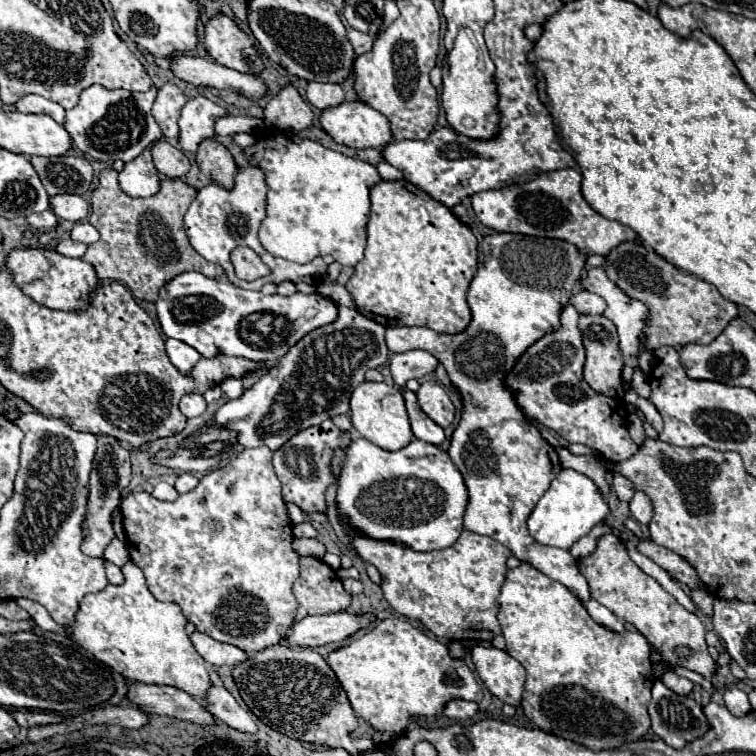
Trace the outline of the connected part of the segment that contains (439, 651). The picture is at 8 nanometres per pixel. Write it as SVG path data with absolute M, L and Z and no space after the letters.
M385 619L379 621L369 633L365 633L361 639L351 641L343 645L341 649L327 655L329 667L335 671L339 683L343 685L349 703L357 717L365 719L371 727L379 731L389 731L401 735L407 729L409 717L425 717L427 721L433 721L435 715L443 709L443 705L449 699L467 699L479 703L483 699L483 689L475 679L475 673L467 667L463 659L453 659L449 655L449 649L445 643L441 643L437 637L427 635L425 631L413 627L411 623L405 623L401 619Z

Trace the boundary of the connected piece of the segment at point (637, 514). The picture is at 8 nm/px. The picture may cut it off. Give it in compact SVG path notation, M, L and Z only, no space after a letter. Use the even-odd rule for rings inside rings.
M637 491L629 503L629 509L633 513L633 517L639 521L639 523L649 523L651 517L653 517L653 503L651 499L643 493L643 491Z

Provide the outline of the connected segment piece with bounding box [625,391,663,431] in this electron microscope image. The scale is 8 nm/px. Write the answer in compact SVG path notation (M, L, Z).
M633 391L625 393L625 399L629 399L629 403L637 405L637 407L645 413L647 421L655 427L655 431L661 431L661 429L663 429L663 419L661 419L661 415L659 415L657 407L655 407L649 399L643 399L643 397L639 397L639 395L637 395L637 393L633 393Z

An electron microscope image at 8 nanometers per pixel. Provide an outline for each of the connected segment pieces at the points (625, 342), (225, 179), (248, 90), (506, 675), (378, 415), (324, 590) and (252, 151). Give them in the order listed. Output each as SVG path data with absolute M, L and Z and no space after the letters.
M601 267L591 269L581 283L587 291L597 293L607 301L607 309L603 315L615 323L623 355L637 355L637 349L641 349L641 327L647 317L647 307L641 301L629 299L621 289L617 289L617 285L607 279Z
M203 139L203 143L199 143L197 165L215 183L219 183L227 189L233 187L237 165L235 165L233 155L229 153L229 149L225 145L221 145L219 141Z
M171 55L169 61L171 61L171 73L177 79L187 81L191 85L229 89L235 93L243 93L245 97L251 97L251 99L259 99L267 91L265 83L259 77L243 75L235 69L217 65L215 61L205 59L205 57Z
M483 645L471 647L471 659L481 681L493 695L497 695L503 703L519 705L525 683L525 669L517 659L513 659L503 649Z
M365 381L353 391L353 395L351 395L351 423L359 431L361 437L369 439L371 443L375 443L387 451L397 451L413 439L413 433L409 427L409 417L407 417L405 403L403 403L403 395L397 387L391 387L387 383Z
M301 557L301 575L293 583L293 595L299 603L295 621L305 615L321 615L343 611L351 603L351 595L343 589L337 573L315 557Z
M265 129L261 133L255 133L255 139L257 143L253 147L247 147L245 151L251 155L253 161L257 161L257 165L265 171L265 181L267 181L267 217L263 219L261 223L261 229L259 229L259 241L261 245L275 257L283 257L283 259L289 259L289 261L295 261L295 263L309 263L311 259L315 257L323 257L323 255L333 255L335 261L339 261L341 265L357 265L361 259L363 259L363 251L365 251L365 225L367 225L367 219L369 219L369 189L373 185L377 185L381 181L379 173L377 173L377 167L373 167L371 163L367 161L361 161L361 159L353 159L353 157L347 157L343 153L337 153L337 151L331 151L323 145L319 145L317 141L311 141L311 139L303 139L301 143L293 143L291 139L287 139L281 131L277 129Z

